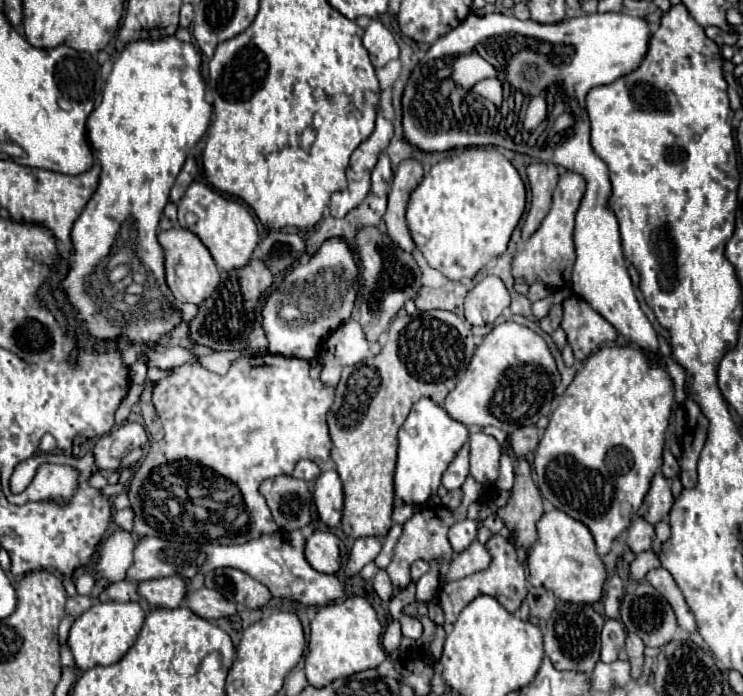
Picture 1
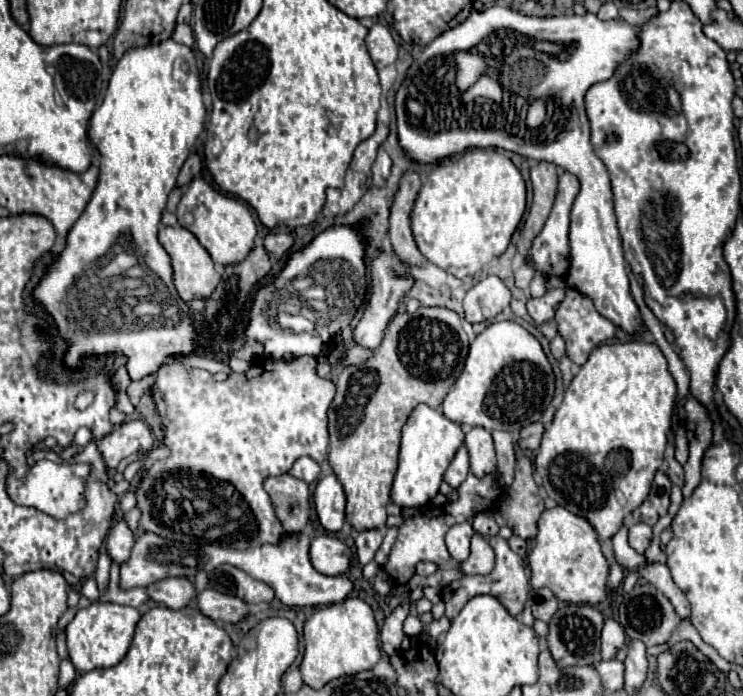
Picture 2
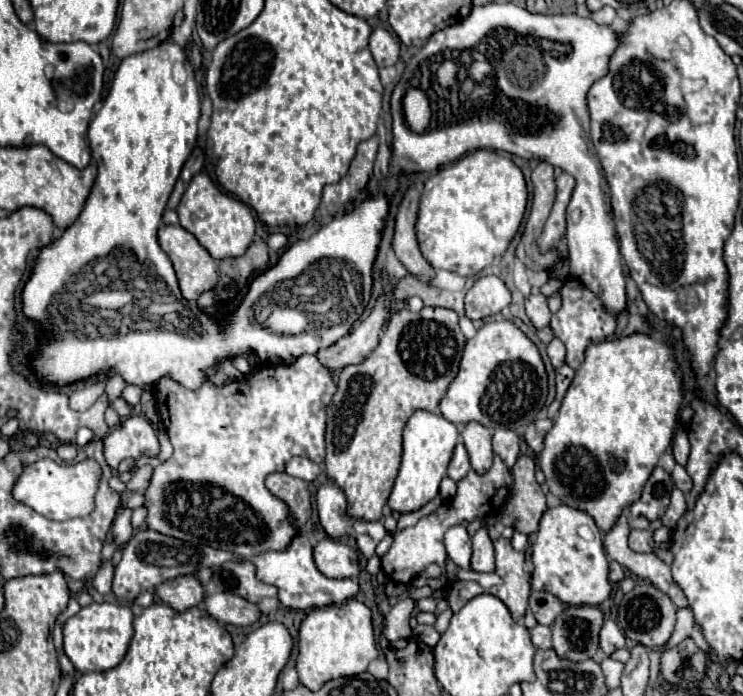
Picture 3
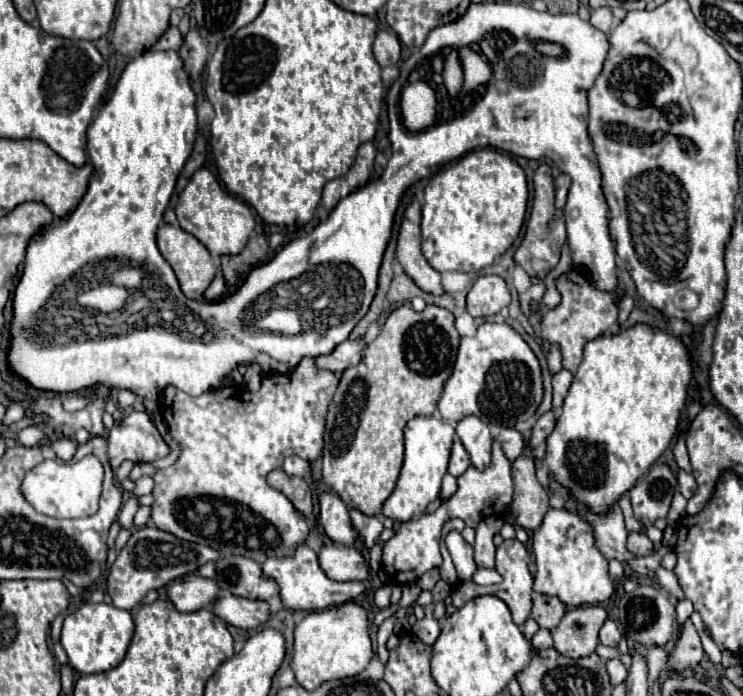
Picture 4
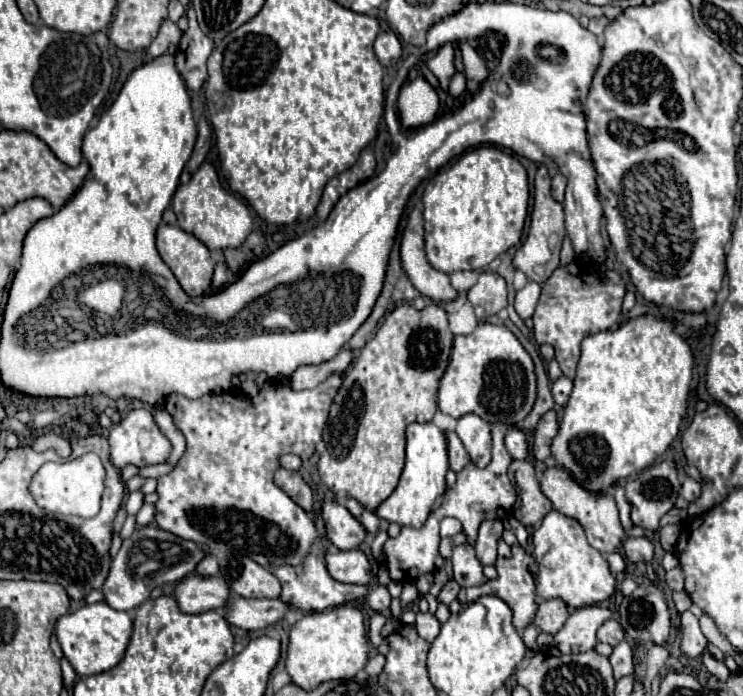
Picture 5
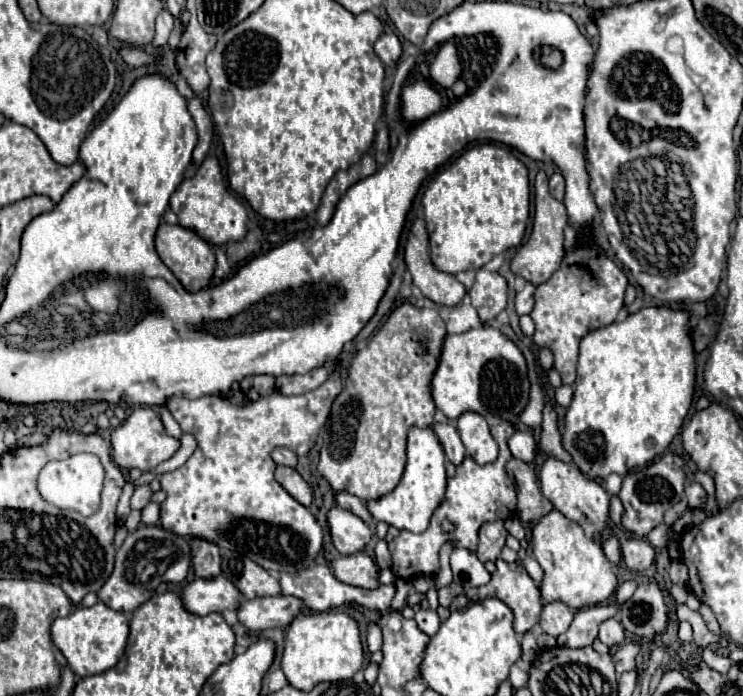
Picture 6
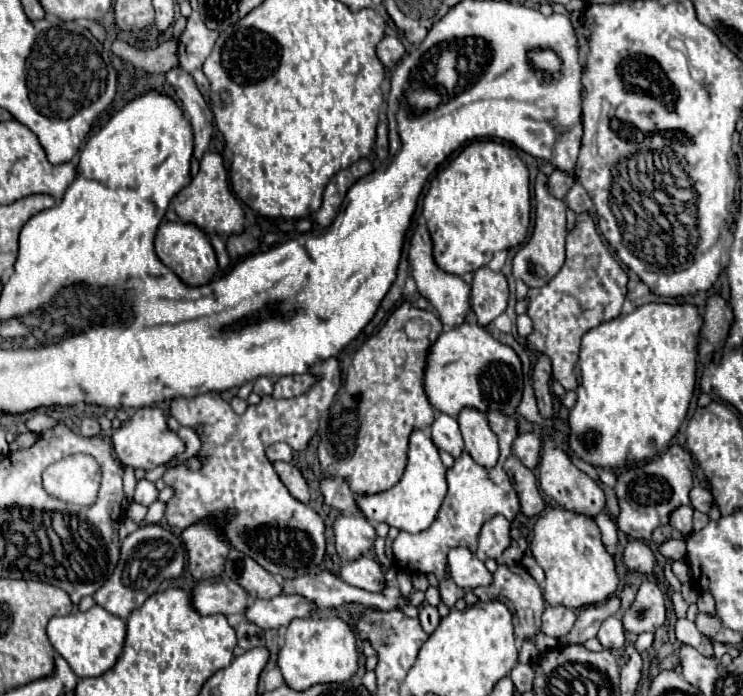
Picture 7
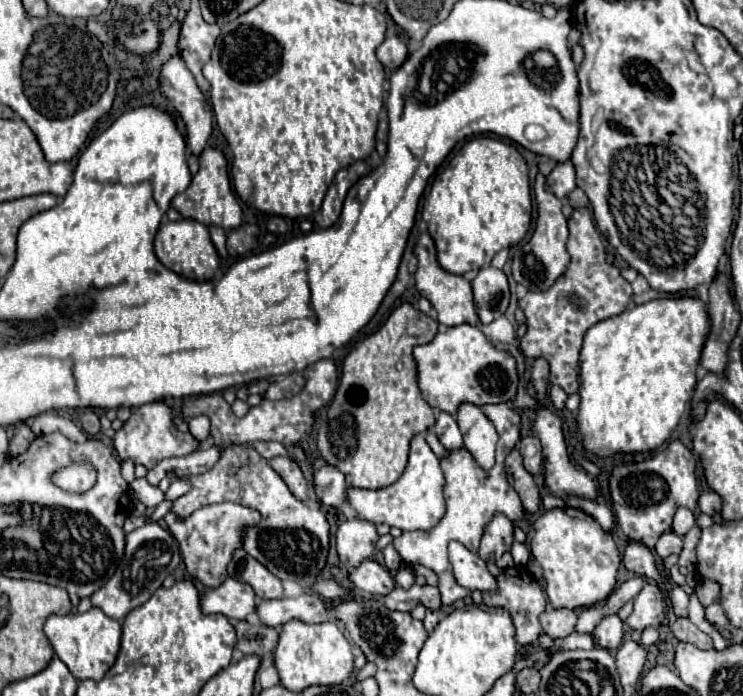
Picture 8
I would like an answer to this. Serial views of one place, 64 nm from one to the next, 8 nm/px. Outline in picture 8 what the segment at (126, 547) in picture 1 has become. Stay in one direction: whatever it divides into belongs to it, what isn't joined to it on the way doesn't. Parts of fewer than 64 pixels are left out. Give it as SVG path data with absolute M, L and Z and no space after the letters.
M136 478L130 484L130 496L140 500L142 504L146 504L148 508L154 508L164 500L164 492L158 486L150 486L146 482L146 478Z

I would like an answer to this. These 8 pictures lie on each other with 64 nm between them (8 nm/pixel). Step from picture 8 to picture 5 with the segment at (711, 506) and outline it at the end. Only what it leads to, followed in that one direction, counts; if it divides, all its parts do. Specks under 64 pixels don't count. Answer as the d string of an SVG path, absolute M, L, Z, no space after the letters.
M684 478L682 480L682 496L686 498L686 502L694 502L694 498L700 496L700 484L694 478Z

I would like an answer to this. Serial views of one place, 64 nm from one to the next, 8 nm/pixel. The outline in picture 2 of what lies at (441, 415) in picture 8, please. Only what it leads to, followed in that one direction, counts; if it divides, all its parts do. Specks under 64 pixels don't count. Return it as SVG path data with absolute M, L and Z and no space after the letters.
M460 446L458 454L454 456L454 460L450 462L450 466L448 466L446 474L444 474L444 482L448 482L452 488L458 488L466 480L468 470L470 470L468 450L466 450L466 446Z

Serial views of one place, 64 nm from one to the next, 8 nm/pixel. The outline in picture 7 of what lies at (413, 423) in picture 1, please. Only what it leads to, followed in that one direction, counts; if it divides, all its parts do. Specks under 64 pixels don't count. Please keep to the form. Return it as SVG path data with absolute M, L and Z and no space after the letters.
M414 430L410 434L408 464L402 480L386 492L358 498L358 506L368 520L386 522L388 526L396 526L398 530L416 534L426 530L434 522L444 496L446 496L446 468L440 460L440 452L432 442L428 430Z

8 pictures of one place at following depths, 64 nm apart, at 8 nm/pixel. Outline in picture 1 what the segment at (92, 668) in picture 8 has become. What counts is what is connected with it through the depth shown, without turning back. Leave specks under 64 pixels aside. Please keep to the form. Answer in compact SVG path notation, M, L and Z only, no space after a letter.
M98 602L86 610L70 628L68 644L74 654L74 662L80 670L90 666L108 666L114 664L126 654L126 650L136 642L138 632L144 624L146 612L138 602Z

